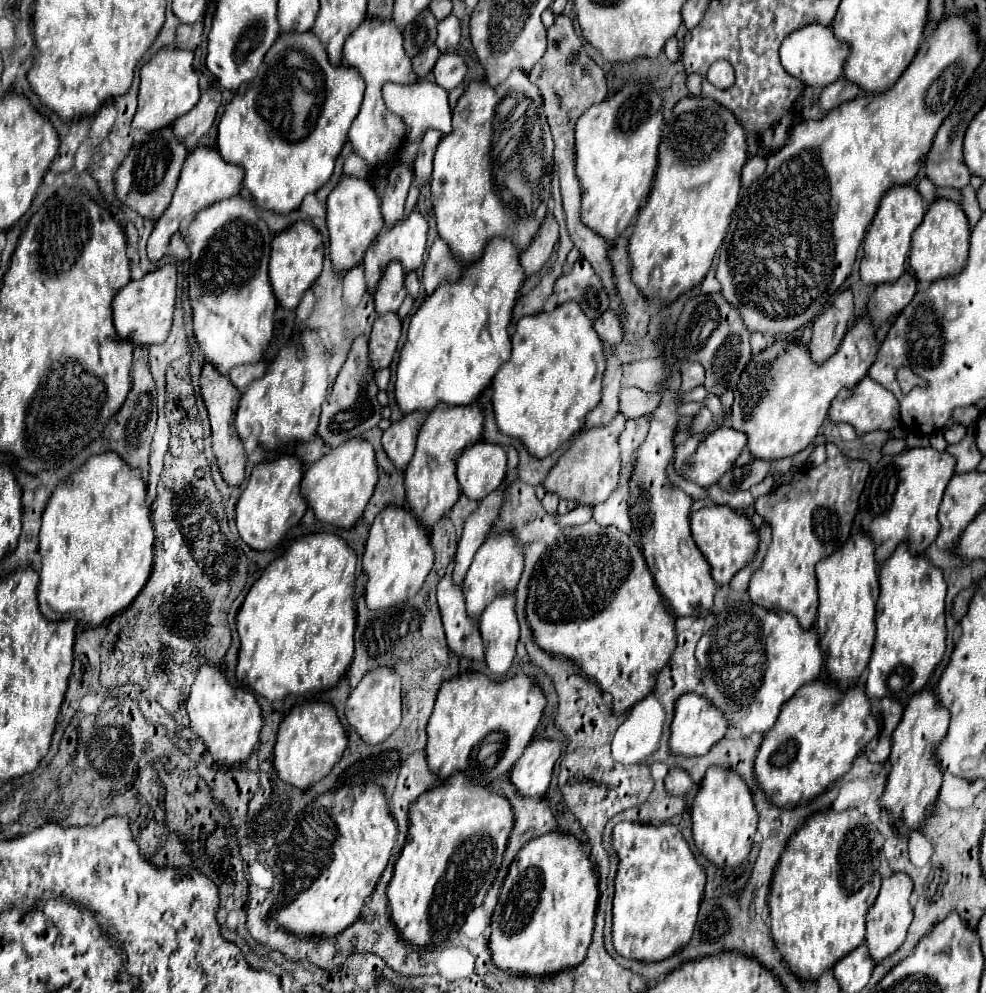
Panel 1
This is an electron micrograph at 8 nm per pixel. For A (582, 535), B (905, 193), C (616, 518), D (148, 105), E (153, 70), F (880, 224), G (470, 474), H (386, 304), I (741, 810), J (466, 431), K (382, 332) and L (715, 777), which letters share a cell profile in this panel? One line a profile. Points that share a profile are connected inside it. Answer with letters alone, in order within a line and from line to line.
A
B F
C
D E
G
H
I L
J
K

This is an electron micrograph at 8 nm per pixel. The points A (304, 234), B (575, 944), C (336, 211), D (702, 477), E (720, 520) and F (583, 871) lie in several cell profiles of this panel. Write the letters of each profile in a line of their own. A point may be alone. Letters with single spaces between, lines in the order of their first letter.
A
B F
C
D
E

